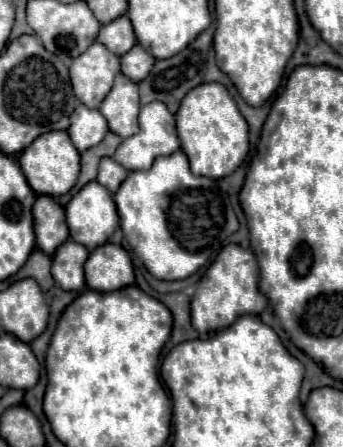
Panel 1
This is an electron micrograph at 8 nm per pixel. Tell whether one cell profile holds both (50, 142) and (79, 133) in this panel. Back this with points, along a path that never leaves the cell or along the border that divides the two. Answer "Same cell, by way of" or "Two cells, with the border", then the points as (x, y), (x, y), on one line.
Two cells, with the border (67, 130), (68, 135), (70, 136), (72, 143), (74, 144), (74, 147), (81, 154)

